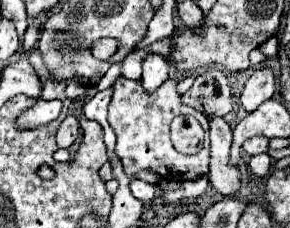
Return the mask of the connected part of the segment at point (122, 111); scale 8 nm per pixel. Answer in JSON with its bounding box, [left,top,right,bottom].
[109,77,209,181]

